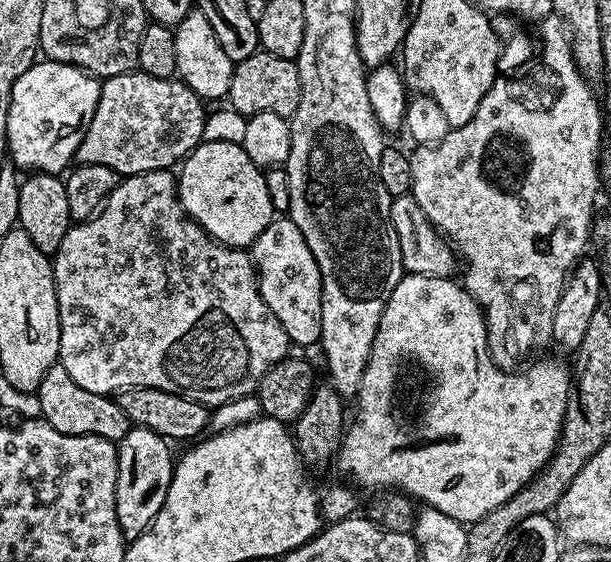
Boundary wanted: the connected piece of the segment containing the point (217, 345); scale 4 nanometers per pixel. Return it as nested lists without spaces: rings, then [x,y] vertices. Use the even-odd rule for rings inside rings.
[[[167,168],[123,177],[95,215],[73,223],[69,227],[66,238],[62,238],[62,246],[58,246],[51,261],[60,319],[58,363],[64,367],[66,374],[70,374],[70,378],[74,378],[74,382],[78,382],[78,386],[82,386],[82,390],[90,390],[94,394],[106,396],[125,392],[128,388],[161,388],[170,394],[190,398],[199,404],[215,406],[253,395],[260,387],[260,379],[279,360],[289,355],[288,335],[282,322],[274,318],[270,306],[266,306],[262,298],[256,265],[252,263],[251,255],[243,248],[229,248],[227,244],[218,243],[209,236],[201,224],[188,217],[187,212],[180,205],[177,177]]]

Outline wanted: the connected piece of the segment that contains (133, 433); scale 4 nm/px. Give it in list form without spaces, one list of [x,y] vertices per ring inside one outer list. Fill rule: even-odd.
[[[139,426],[129,427],[128,433],[118,442],[116,450],[116,509],[118,526],[124,532],[125,541],[137,540],[154,522],[162,502],[166,502],[166,490],[170,490],[174,455],[169,441],[154,430]]]

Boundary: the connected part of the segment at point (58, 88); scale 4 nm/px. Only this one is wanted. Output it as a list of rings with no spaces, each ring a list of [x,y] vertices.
[[[47,58],[37,59],[36,63],[30,66],[30,70],[26,70],[26,74],[22,74],[22,78],[18,78],[12,87],[10,94],[10,102],[8,103],[8,117],[6,118],[6,136],[8,137],[8,147],[6,149],[7,155],[10,154],[11,163],[17,169],[23,170],[39,170],[42,172],[50,172],[53,174],[60,174],[64,171],[63,168],[75,161],[76,151],[82,142],[82,138],[86,134],[86,130],[90,126],[90,118],[94,118],[94,110],[98,106],[98,98],[100,97],[101,81],[97,77],[92,76],[84,69],[74,66],[73,64],[63,64],[57,60],[50,60]]]

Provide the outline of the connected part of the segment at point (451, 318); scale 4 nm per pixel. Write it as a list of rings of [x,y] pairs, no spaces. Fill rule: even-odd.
[[[413,272],[405,274],[398,282],[398,286],[394,286],[386,302],[386,310],[380,319],[374,346],[370,350],[370,358],[364,367],[362,382],[356,389],[354,397],[357,408],[356,421],[353,424],[351,421],[347,425],[339,451],[334,457],[334,468],[352,480],[360,479],[360,484],[364,488],[399,490],[411,496],[414,501],[442,510],[442,514],[459,520],[465,526],[471,526],[475,520],[481,520],[486,514],[490,514],[490,510],[498,510],[498,506],[514,498],[542,471],[548,464],[548,459],[556,452],[556,443],[560,441],[560,431],[564,425],[568,395],[574,387],[574,376],[569,365],[567,368],[560,360],[540,360],[537,364],[531,364],[529,363],[523,370],[505,370],[495,364],[491,352],[488,351],[484,309],[464,289],[463,283],[446,276],[427,276]]]

